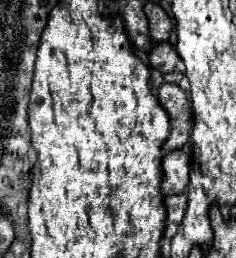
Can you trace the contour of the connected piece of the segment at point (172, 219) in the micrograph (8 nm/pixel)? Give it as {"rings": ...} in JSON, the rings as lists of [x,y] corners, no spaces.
{"rings":[[[187,194],[167,196],[163,202],[165,202],[165,206],[167,206],[167,228],[163,230],[163,240],[169,242],[169,240],[175,236],[177,226],[181,224],[181,220],[183,220],[183,216],[185,216]]]}

